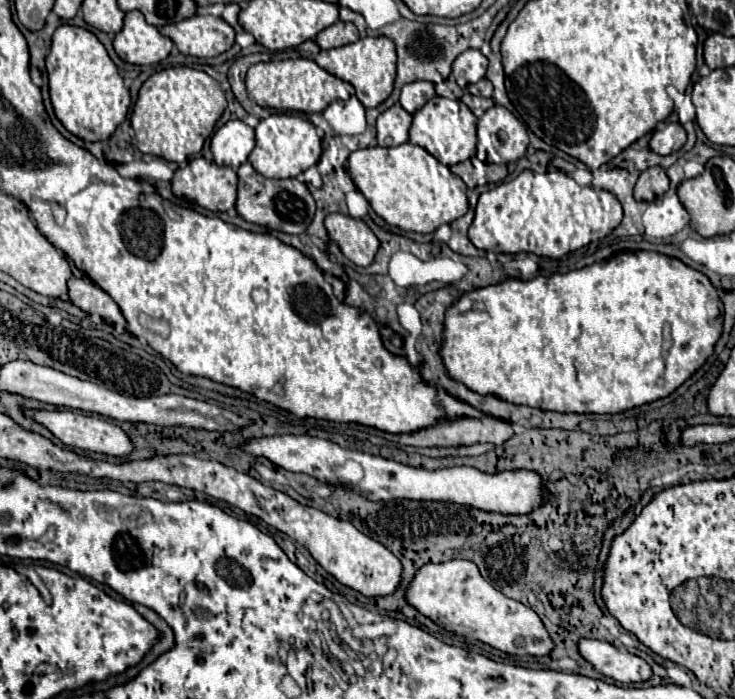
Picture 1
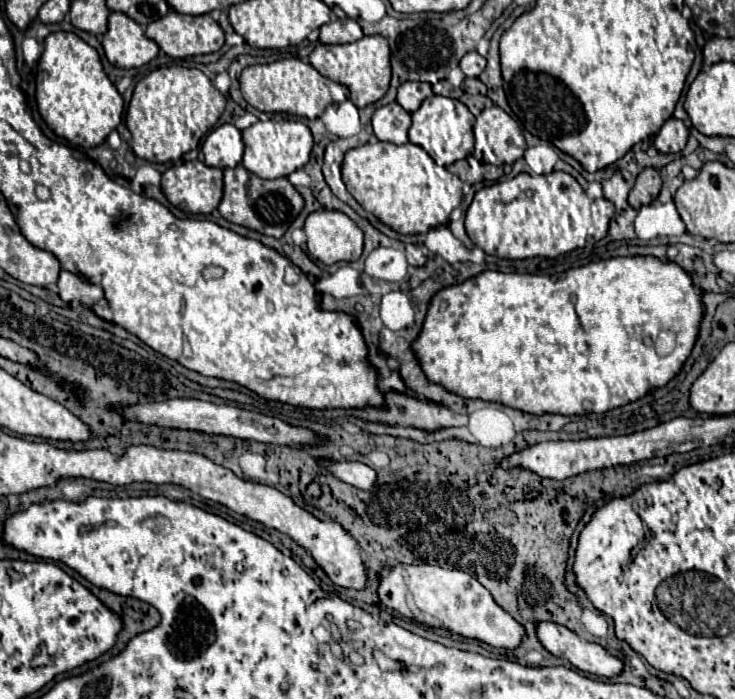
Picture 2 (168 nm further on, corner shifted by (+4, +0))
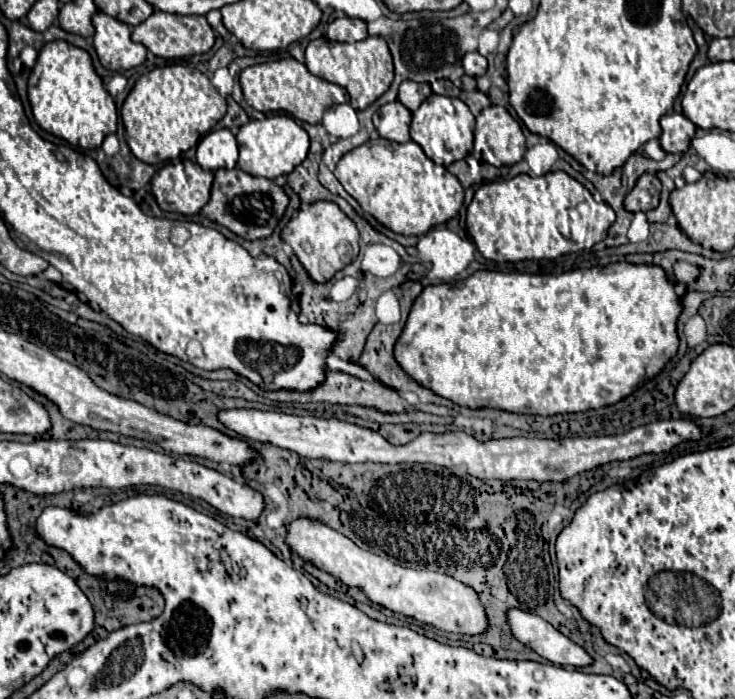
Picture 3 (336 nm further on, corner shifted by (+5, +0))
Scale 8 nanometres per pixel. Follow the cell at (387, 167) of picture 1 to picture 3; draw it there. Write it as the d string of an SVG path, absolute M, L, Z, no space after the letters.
M385 138L367 140L365 144L353 148L349 154L345 154L341 158L341 162L337 162L337 170L333 174L367 214L371 214L377 222L381 222L389 230L403 234L403 236L425 234L429 228L451 220L463 204L461 182L453 174L449 174L447 168L437 166L433 160L429 160L425 156L425 152L421 150L421 146L415 142L399 144L399 142L385 140Z

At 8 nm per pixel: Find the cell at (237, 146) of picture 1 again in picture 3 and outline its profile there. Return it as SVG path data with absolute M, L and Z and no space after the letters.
M227 128L211 130L197 146L197 164L205 170L235 168L239 158L239 146L235 136Z

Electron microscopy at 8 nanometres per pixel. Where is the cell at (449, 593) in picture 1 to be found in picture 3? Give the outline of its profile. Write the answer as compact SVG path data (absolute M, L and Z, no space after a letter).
M305 518L291 522L287 530L287 544L301 558L337 576L347 586L359 586L369 596L371 602L383 608L389 608L393 612L399 612L403 616L415 618L417 622L435 626L445 632L467 634L467 636L483 634L491 626L485 614L485 608L479 600L479 594L465 582L449 574L397 566L391 560L385 560L373 552L361 550L349 538L345 538L343 534L337 534L335 530L331 530L329 526L321 522L311 522Z

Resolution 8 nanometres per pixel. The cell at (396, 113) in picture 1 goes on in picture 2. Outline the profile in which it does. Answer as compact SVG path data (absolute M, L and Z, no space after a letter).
M390 102L378 108L372 116L374 134L378 136L378 140L384 140L384 142L406 144L410 124L412 124L410 114L398 102Z

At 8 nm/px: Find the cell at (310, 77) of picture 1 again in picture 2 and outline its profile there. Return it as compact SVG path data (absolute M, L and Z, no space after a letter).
M300 58L248 66L240 74L240 88L242 88L244 100L250 106L258 108L260 112L284 112L284 114L314 120L322 116L328 104L332 104L326 78L318 70L314 70L312 64L302 62Z

